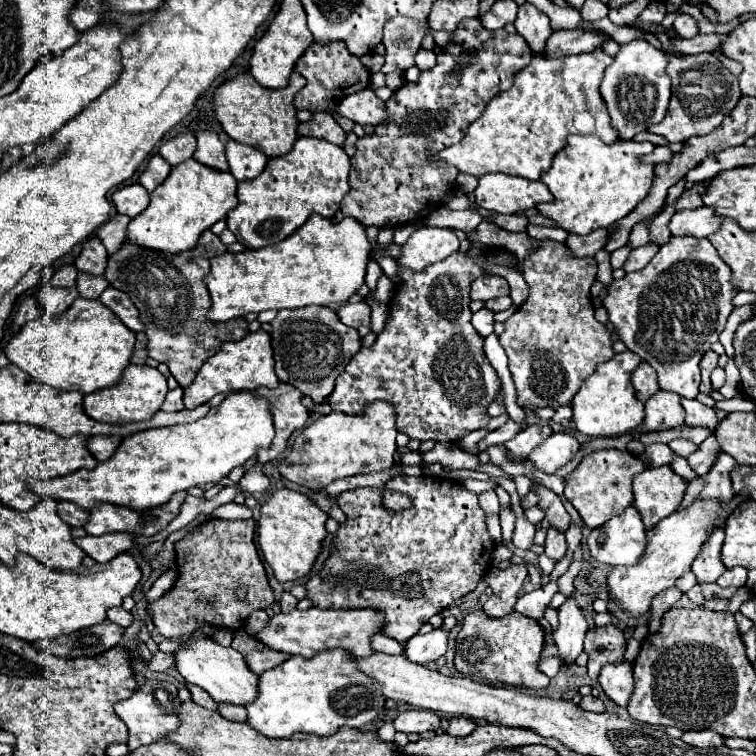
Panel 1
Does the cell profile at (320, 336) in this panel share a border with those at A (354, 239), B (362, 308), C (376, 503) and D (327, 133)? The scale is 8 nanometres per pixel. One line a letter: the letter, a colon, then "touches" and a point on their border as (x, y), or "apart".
A: touches (304, 306)
B: touches (342, 322)
C: apart
D: apart

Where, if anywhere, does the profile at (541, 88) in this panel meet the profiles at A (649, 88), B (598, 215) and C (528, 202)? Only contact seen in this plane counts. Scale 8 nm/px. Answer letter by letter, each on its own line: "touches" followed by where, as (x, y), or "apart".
A: touches (603, 100)
B: touches (565, 142)
C: touches (509, 174)

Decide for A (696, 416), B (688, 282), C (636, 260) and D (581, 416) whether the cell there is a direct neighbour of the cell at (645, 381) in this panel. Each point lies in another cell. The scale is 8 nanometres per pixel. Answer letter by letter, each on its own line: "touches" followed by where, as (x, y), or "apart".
A: apart
B: touches (654, 370)
C: apart
D: touches (632, 383)

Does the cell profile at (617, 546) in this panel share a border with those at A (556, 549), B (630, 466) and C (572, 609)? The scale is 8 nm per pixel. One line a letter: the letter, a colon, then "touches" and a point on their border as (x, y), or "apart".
A: apart
B: touches (612, 516)
C: apart

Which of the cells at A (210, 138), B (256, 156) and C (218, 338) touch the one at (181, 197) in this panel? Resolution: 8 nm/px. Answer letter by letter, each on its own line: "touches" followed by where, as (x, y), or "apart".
A: touches (209, 166)
B: touches (233, 176)
C: touches (163, 250)

